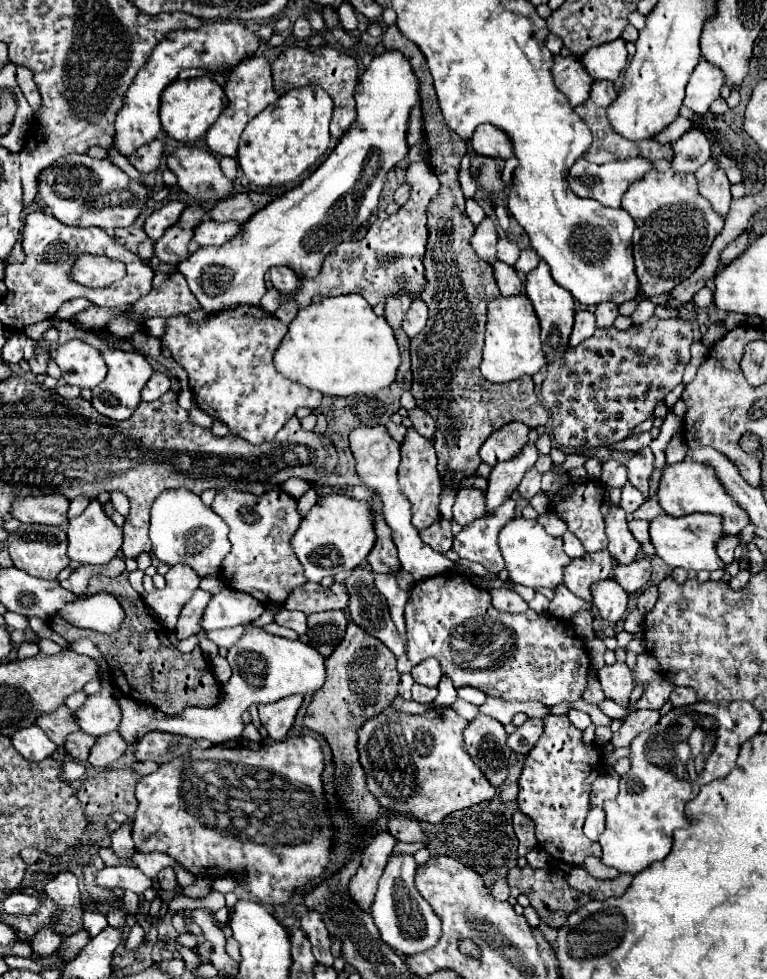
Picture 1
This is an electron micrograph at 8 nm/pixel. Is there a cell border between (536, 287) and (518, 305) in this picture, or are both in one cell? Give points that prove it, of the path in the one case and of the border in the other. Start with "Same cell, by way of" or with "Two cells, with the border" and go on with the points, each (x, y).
Two cells, with the border (524, 292), (532, 301), (534, 310), (538, 315), (539, 325), (541, 328), (541, 345), (547, 363)

